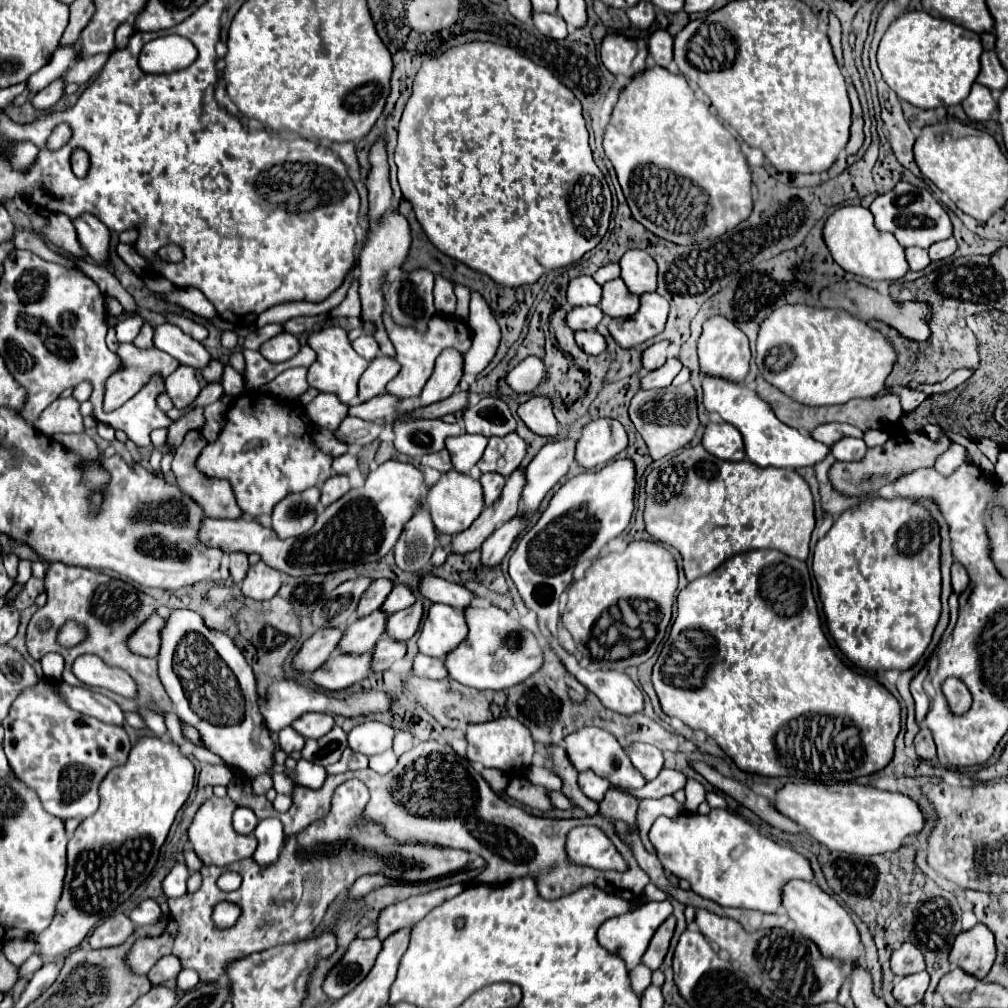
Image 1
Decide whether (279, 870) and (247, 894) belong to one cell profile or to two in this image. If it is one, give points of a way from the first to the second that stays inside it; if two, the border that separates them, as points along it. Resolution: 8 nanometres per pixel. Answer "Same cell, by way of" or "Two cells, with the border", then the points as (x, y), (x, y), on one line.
Same cell, by way of (261, 882)

